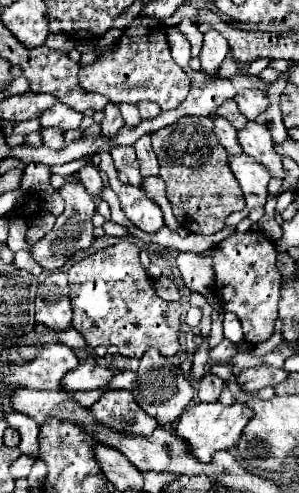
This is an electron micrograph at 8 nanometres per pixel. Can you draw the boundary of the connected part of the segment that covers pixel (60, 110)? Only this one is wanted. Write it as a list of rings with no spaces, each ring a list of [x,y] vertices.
[[[56,103],[56,105],[52,105],[52,109],[46,109],[40,115],[42,127],[56,127],[56,129],[62,129],[62,131],[78,129],[80,121],[82,121],[82,113],[70,109],[64,103]]]

